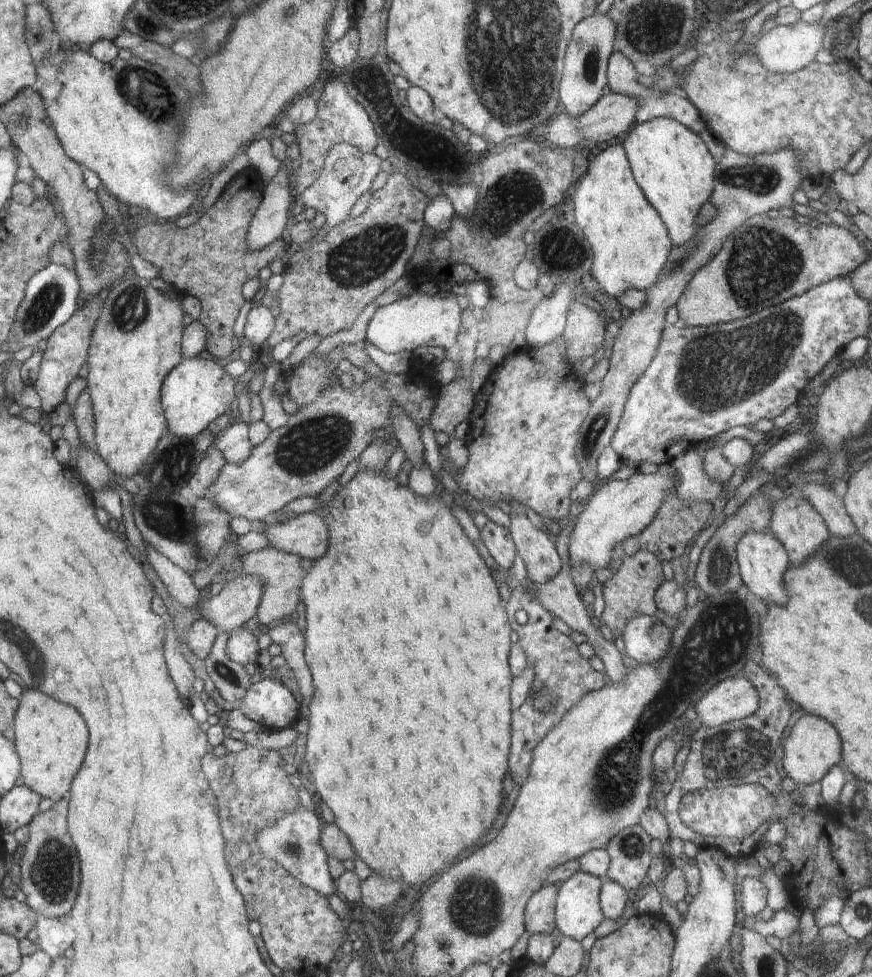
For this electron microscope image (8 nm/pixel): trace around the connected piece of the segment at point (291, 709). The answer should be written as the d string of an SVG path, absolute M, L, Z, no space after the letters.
M271 678L251 684L240 702L246 718L270 731L292 727L298 718L298 705L292 693Z

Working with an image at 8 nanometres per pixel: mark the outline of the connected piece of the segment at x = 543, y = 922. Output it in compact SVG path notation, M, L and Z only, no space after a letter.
M544 884L527 902L524 911L525 930L533 934L556 933L555 906L557 888Z

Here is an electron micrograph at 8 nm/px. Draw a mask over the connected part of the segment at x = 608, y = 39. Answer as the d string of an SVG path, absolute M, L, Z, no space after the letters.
M594 13L584 17L573 30L571 41L565 52L563 75L559 84L559 99L566 113L584 114L602 97L602 89L608 85L607 64L615 50L617 24L608 13Z

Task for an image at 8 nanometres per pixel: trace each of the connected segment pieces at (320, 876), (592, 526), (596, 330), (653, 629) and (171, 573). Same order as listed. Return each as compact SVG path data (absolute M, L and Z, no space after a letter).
M301 805L295 811L289 812L282 820L268 823L266 819L260 828L262 832L256 834L256 844L264 854L282 865L294 878L305 883L307 887L318 891L322 896L329 897L337 894L336 883L329 873L326 851L321 845L322 822L314 812L308 812Z
M658 466L654 474L635 473L625 480L608 480L606 484L601 483L590 496L590 502L585 505L584 510L577 516L577 523L573 526L573 531L569 536L569 565L589 562L595 571L598 568L607 568L612 560L616 559L614 546L622 543L628 537L638 536L645 529L648 529L654 520L658 509L661 507L666 490L671 487L668 476L664 475L666 466Z
M576 301L569 306L562 336L567 340L570 365L592 356L604 344L605 328L596 312Z
M637 615L625 626L620 648L639 664L657 665L671 647L672 630L650 615Z
M144 544L146 560L166 585L168 592L186 608L193 609L199 592L192 584L191 574L168 560L164 553L159 553L152 545Z

